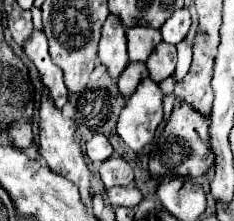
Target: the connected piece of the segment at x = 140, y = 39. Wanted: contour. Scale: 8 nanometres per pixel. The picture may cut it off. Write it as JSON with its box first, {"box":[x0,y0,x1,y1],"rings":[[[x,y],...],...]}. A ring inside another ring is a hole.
{"box":[127,27,161,63],"rings":[[[129,27],[127,41],[129,41],[129,61],[145,63],[151,51],[161,43],[161,33],[151,27]]]}

